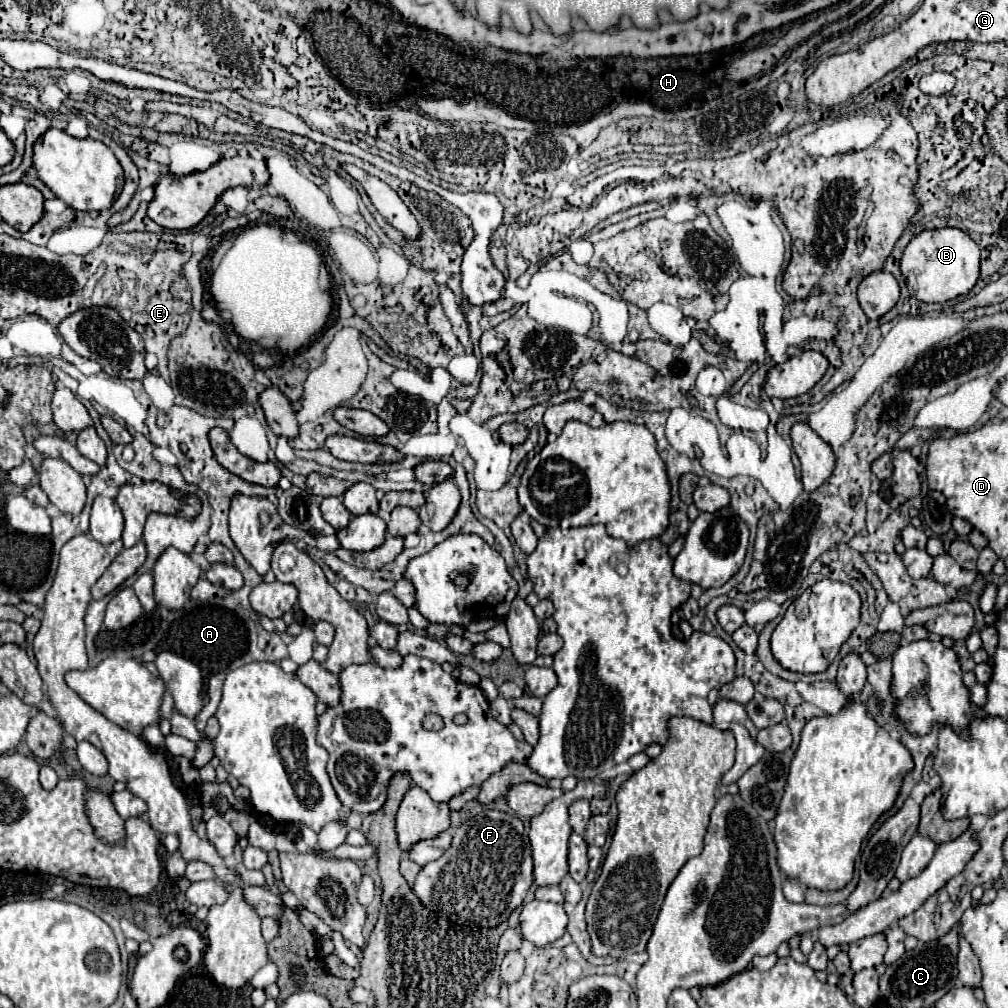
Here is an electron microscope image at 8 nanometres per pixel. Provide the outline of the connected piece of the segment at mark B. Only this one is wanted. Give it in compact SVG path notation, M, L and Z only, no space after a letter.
M959 228L925 230L917 234L901 256L903 276L913 274L917 280L915 298L921 302L947 302L965 296L979 280L979 246Z

